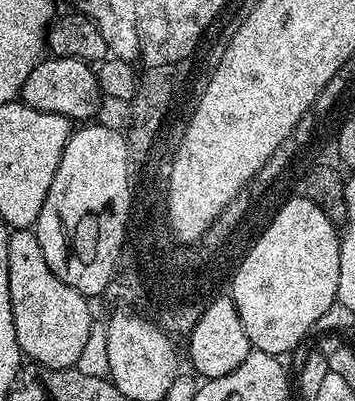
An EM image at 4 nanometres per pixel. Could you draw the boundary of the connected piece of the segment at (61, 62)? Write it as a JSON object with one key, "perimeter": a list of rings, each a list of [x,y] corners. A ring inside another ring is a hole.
{"perimeter":[[[49,55],[33,68],[31,75],[27,75],[27,83],[23,83],[19,97],[35,111],[63,115],[73,123],[85,123],[96,118],[103,94],[94,66],[90,62]]]}

